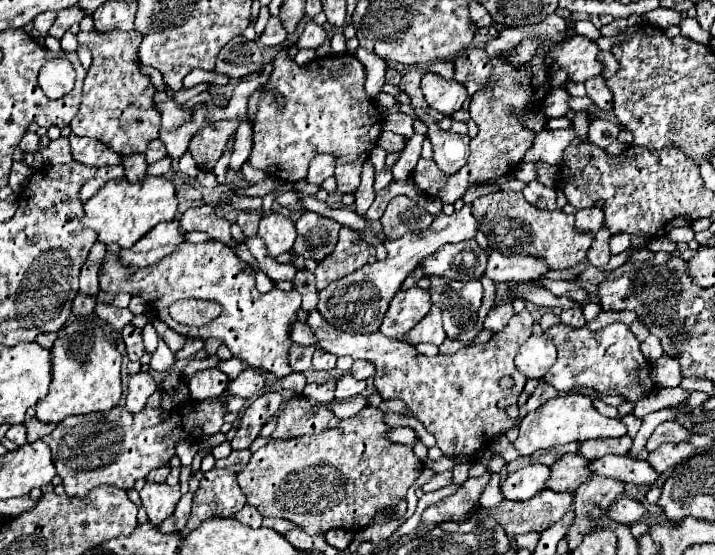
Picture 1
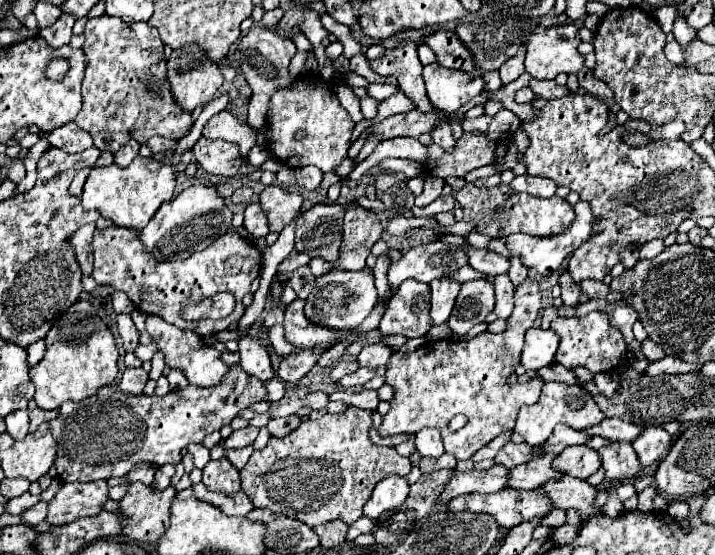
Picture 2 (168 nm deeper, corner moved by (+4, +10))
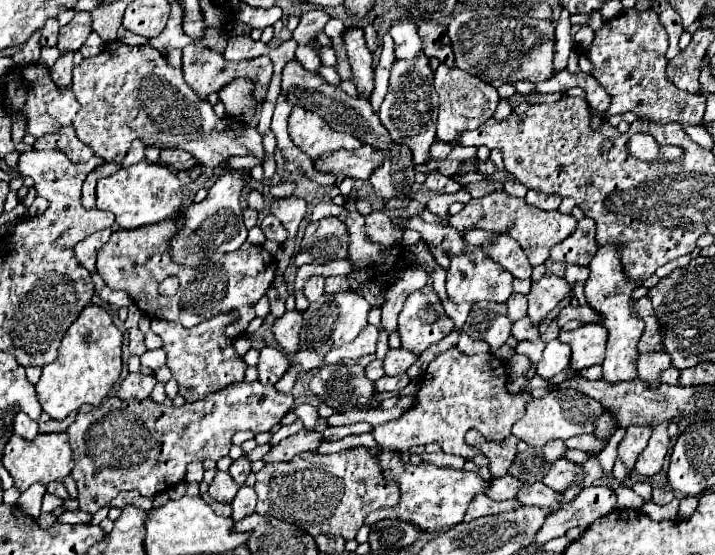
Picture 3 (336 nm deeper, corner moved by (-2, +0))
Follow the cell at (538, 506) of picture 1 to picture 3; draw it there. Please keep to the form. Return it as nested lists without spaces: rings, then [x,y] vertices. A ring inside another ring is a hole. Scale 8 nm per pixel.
[[[476,495],[468,509],[466,509],[466,515],[464,515],[464,521],[472,521],[472,519],[478,519],[478,517],[484,517],[484,515],[496,515],[496,513],[504,513],[508,509],[516,509],[520,507],[520,503],[516,503],[514,499],[510,501],[492,501],[488,499],[486,495]]]

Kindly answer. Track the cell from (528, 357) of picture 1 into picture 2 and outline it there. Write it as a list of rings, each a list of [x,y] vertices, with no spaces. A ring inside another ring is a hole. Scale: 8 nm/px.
[[[532,327],[526,331],[522,365],[526,371],[538,371],[554,361],[554,353],[558,349],[558,335],[554,331],[544,331],[540,327]]]

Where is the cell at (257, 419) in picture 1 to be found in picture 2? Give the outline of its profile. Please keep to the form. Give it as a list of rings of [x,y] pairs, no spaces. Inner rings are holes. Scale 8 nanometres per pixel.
[[[244,427],[238,431],[232,431],[232,435],[224,441],[224,449],[232,449],[232,447],[246,447],[252,445],[252,441],[256,439],[258,429],[256,427]]]

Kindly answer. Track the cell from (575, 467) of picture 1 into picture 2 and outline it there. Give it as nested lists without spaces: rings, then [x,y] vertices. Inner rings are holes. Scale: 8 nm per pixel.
[[[546,453],[546,455],[536,457],[534,461],[528,461],[528,463],[522,463],[518,467],[510,469],[510,487],[534,489],[552,479],[560,481],[562,477],[566,477],[566,473],[552,467],[554,459],[556,459],[556,453]]]

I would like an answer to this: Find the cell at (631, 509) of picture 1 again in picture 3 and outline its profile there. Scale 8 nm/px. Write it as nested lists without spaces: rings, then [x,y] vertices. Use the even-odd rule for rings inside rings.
[[[534,483],[534,485],[524,485],[518,495],[516,501],[522,505],[536,505],[536,507],[544,507],[544,509],[556,509],[556,491],[552,491],[550,487],[546,487],[544,483]]]

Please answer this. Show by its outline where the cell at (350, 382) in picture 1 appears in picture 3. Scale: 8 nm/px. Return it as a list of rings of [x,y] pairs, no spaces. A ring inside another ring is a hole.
[[[400,375],[400,377],[382,377],[382,379],[376,381],[376,389],[378,389],[378,391],[400,393],[408,383],[410,383],[410,377],[408,377],[408,375]]]

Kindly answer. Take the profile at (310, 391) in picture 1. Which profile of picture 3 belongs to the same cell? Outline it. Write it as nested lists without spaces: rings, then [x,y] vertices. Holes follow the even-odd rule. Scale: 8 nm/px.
[[[374,359],[374,361],[366,367],[366,375],[368,375],[368,379],[372,379],[372,381],[378,381],[380,377],[384,377],[386,373],[384,373],[382,359]]]

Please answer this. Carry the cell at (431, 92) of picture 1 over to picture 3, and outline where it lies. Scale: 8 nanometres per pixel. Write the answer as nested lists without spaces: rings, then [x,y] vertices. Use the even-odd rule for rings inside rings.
[[[438,65],[436,77],[434,77],[434,87],[440,97],[440,111],[438,111],[438,133],[436,141],[442,143],[454,143],[464,131],[476,129],[482,123],[486,123],[500,101],[496,89],[492,85],[486,85],[482,79],[476,79],[468,75],[466,71],[458,67],[448,67],[448,65]]]

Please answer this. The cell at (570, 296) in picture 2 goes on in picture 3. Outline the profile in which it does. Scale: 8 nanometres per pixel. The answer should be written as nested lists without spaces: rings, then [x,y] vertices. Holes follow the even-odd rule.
[[[566,265],[566,275],[564,275],[566,279],[568,279],[568,283],[570,285],[574,285],[574,283],[586,283],[586,279],[588,279],[588,267],[580,267],[580,265]]]

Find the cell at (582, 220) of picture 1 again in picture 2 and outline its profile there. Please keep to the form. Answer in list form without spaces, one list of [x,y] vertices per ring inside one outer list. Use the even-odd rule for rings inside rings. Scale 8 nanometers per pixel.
[[[578,201],[574,205],[574,211],[576,211],[576,219],[570,225],[570,229],[566,229],[564,235],[556,235],[556,237],[550,237],[550,239],[538,239],[538,237],[530,237],[530,235],[522,235],[522,233],[520,235],[508,235],[506,247],[510,251],[510,257],[518,255],[520,261],[528,269],[532,269],[534,273],[540,273],[540,275],[548,275],[548,273],[556,271],[564,263],[564,259],[570,253],[574,253],[574,249],[578,249],[592,235],[592,209],[590,209],[590,205],[586,201]]]

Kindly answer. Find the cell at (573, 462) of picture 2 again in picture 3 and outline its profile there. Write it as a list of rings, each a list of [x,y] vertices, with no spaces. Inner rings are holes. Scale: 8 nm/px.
[[[558,459],[556,463],[552,463],[552,467],[546,473],[546,477],[542,479],[542,483],[554,491],[564,491],[564,487],[568,487],[568,483],[572,483],[572,479],[576,479],[576,475],[580,475],[580,467],[576,467],[576,463]]]

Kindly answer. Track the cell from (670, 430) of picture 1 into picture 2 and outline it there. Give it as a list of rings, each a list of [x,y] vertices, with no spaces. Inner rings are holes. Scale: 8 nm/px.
[[[604,419],[602,423],[594,425],[592,429],[588,429],[586,433],[590,435],[600,435],[606,437],[610,441],[636,441],[638,435],[642,435],[646,427],[644,425],[634,425],[634,423],[626,423],[622,419]]]

